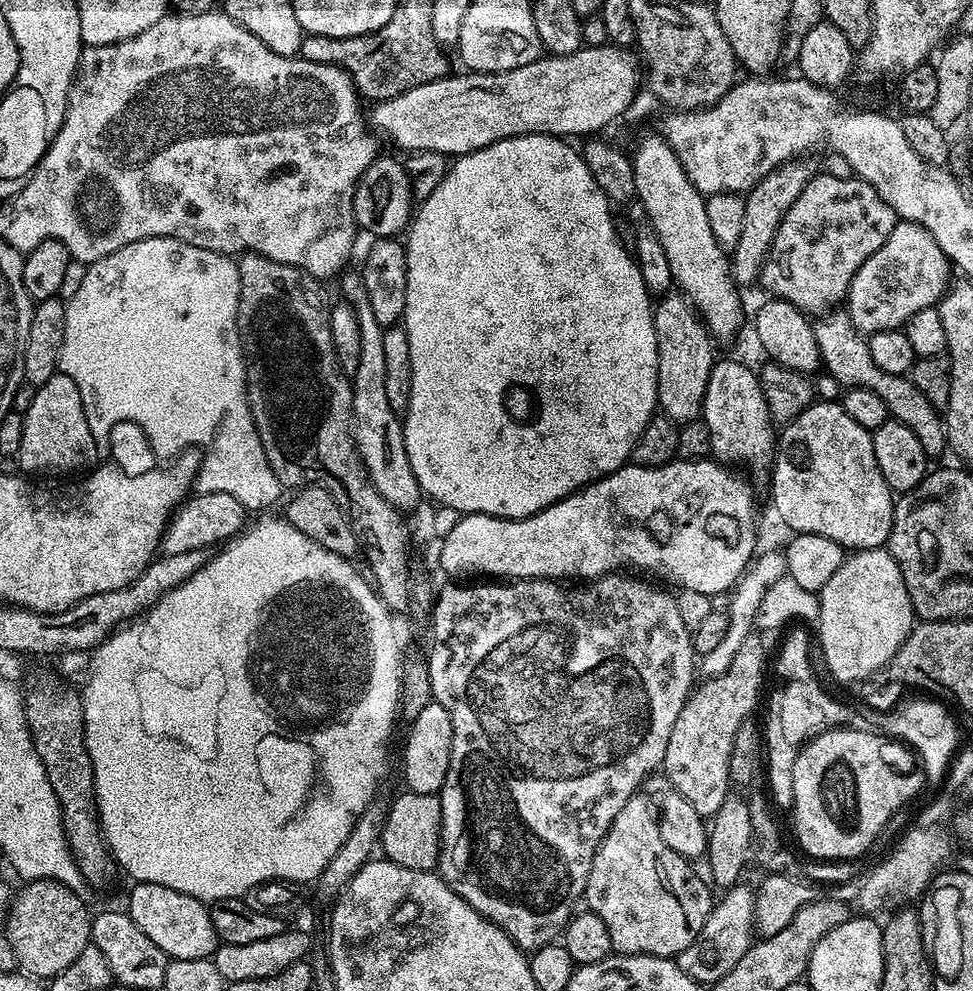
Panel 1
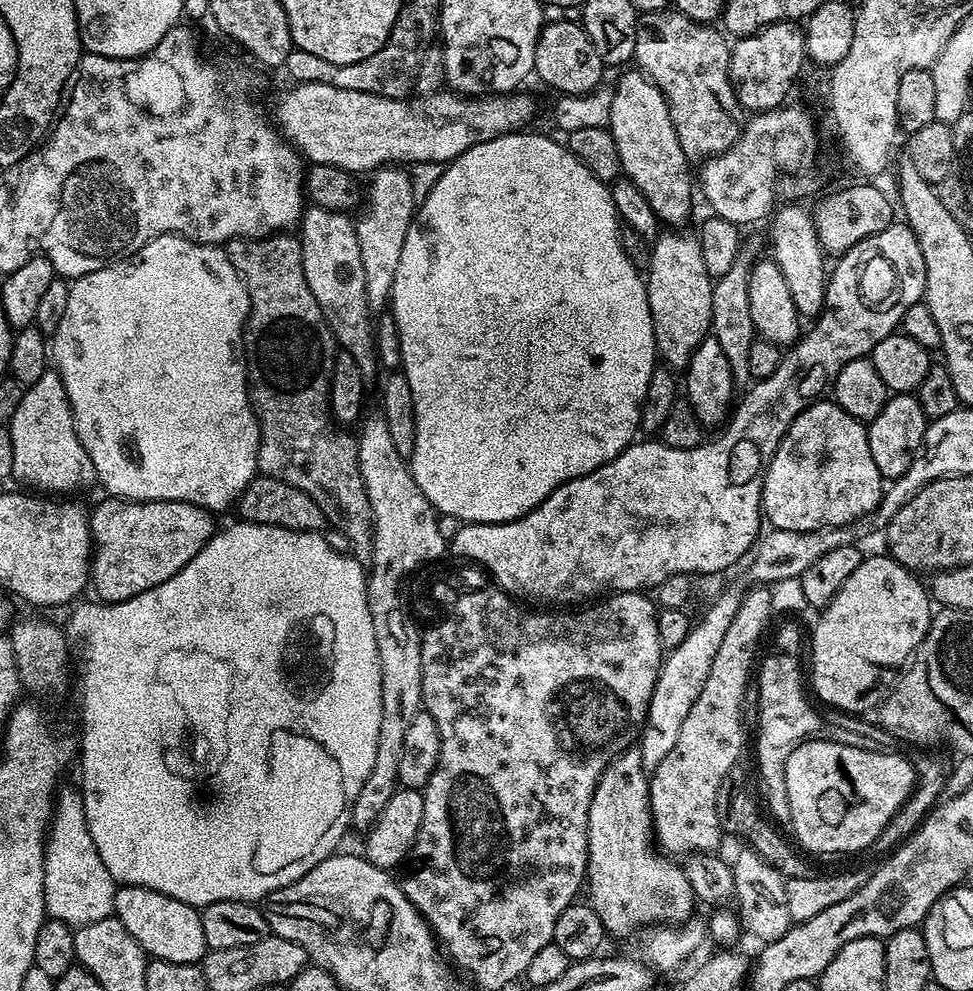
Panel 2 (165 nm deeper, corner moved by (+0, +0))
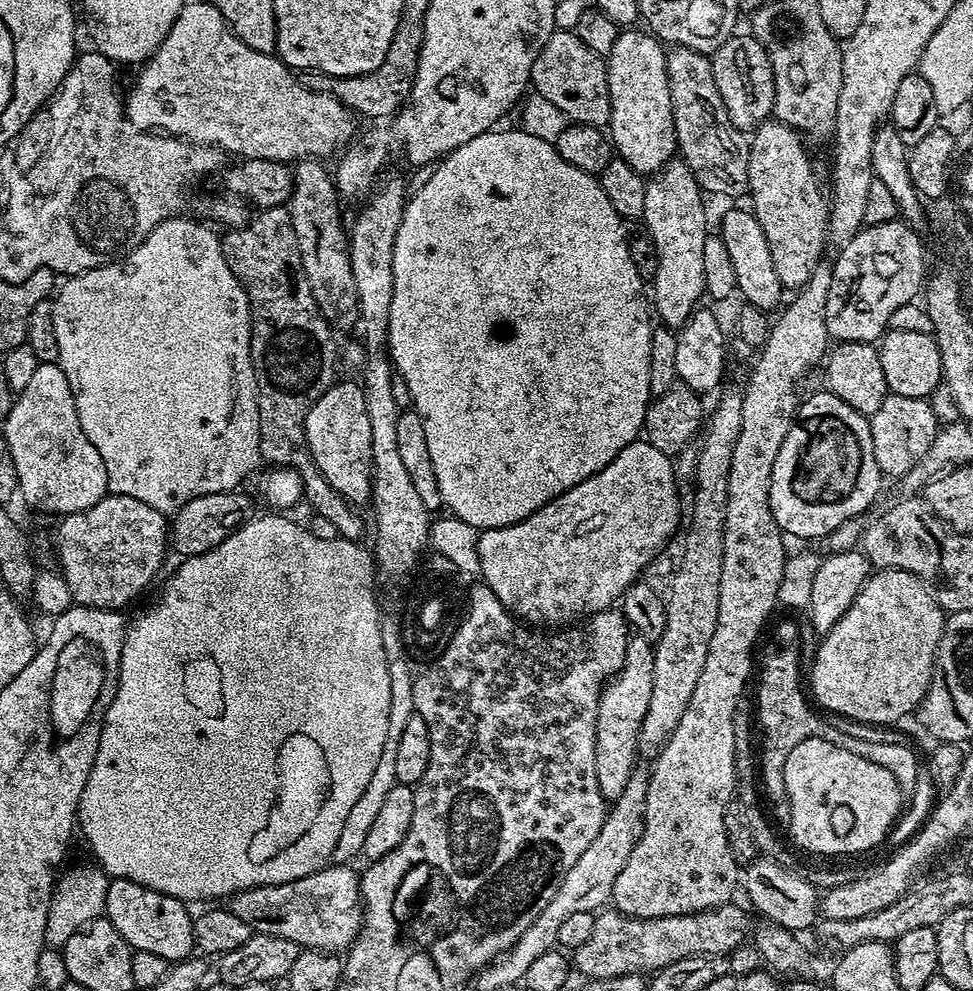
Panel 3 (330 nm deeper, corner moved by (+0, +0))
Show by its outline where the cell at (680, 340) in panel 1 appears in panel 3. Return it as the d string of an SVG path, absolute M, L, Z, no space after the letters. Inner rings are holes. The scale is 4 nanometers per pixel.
M680 158L669 160L665 168L660 169L647 181L647 186L646 210L642 217L642 224L658 250L658 270L650 284L650 300L654 305L654 312L659 323L663 327L679 330L684 327L684 323L691 318L692 313L701 303L700 296L705 295L702 278L702 250L706 238L710 235L708 212L704 209L706 196L690 166L684 164L683 159Z

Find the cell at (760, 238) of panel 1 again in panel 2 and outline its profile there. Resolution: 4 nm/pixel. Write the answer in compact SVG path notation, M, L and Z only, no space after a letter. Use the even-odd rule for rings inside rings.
M752 236L743 241L738 250L738 258L734 258L734 266L726 270L726 274L715 277L712 286L712 327L710 335L722 346L726 353L726 362L730 362L730 374L737 385L749 383L750 377L750 342L757 339L756 327L750 318L750 274L756 261L761 259L766 244L758 237Z

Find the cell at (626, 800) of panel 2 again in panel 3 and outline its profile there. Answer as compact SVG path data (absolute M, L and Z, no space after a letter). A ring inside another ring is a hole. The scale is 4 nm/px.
M633 635L628 642L624 665L604 686L598 702L598 718L596 719L596 741L594 742L594 774L598 774L598 790L605 801L611 802L626 790L626 782L630 782L630 774L638 766L636 752L641 751L640 731L642 718L646 718L646 710L650 707L650 694L654 690L654 647L644 636Z

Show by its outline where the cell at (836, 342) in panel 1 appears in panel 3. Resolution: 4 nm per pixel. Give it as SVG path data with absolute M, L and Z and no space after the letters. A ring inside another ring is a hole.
M769 118L765 120L764 123L761 124L759 128L756 129L754 135L751 137L750 147L748 150L748 153L750 154L750 162L748 163L748 192L750 193L750 197L752 196L752 204L750 203L750 211L752 211L754 215L758 218L758 226L762 226L762 234L766 234L766 242L770 242L770 258L774 258L774 271L776 271L776 273L778 274L778 282L783 288L785 288L785 290L799 290L804 287L804 284L810 278L810 274L814 274L814 270L818 266L818 262L825 255L824 244L826 248L826 241L829 239L828 209L830 207L830 204L829 204L829 201L826 199L826 188L825 188L825 185L824 185L824 188L822 185L820 185L820 180L818 177L816 177L816 168L814 165L812 165L812 160L810 157L808 157L807 150L804 149L804 144L806 145L806 140L805 140L805 137L801 135L801 133L796 132L790 126L786 126L785 124L780 123L780 121L775 118Z

